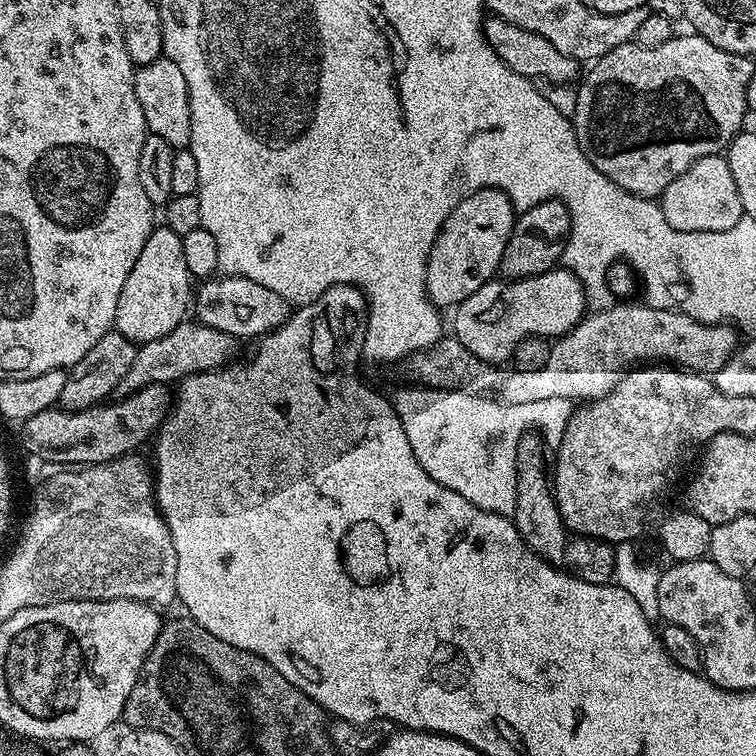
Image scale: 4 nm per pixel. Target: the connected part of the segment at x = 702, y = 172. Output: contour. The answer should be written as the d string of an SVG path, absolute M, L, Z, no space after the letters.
M727 155L698 158L670 186L658 200L662 214L674 230L683 232L717 232L730 230L734 222L745 216L742 198L738 198L738 186L734 186L734 174L730 174Z

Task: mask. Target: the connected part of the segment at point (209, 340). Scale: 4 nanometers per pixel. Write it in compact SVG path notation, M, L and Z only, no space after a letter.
M199 322L174 326L170 334L162 334L162 338L154 338L154 342L146 342L137 347L134 362L130 370L126 370L126 378L122 378L120 383L119 395L130 396L147 384L172 386L185 380L187 376L222 368L237 355L236 344L237 337Z

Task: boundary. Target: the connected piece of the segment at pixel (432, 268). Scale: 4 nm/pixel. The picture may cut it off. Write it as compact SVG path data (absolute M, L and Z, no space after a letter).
M479 188L478 191L471 192L460 200L458 206L454 206L454 210L440 227L438 238L434 238L434 246L426 262L426 290L433 304L444 310L458 306L466 298L470 298L474 290L478 290L499 273L502 250L506 250L506 242L510 242L510 234L516 225L517 215L518 209L510 202L508 195L497 188Z

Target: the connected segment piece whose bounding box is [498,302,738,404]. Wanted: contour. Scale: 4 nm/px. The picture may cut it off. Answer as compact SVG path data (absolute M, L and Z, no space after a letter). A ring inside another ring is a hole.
M647 302L612 303L616 304L609 303L585 315L584 319L574 325L565 336L559 337L552 344L546 366L525 372L509 371L504 381L500 383L499 399L505 404L521 404L522 402L542 402L542 398L557 396L573 402L591 402L610 394L610 390L614 390L614 386L620 381L622 373L641 362L667 362L669 365L679 366L685 370L715 374L738 348L738 341L736 342L738 332L731 324L703 324L686 314L677 312L675 308L651 308Z

